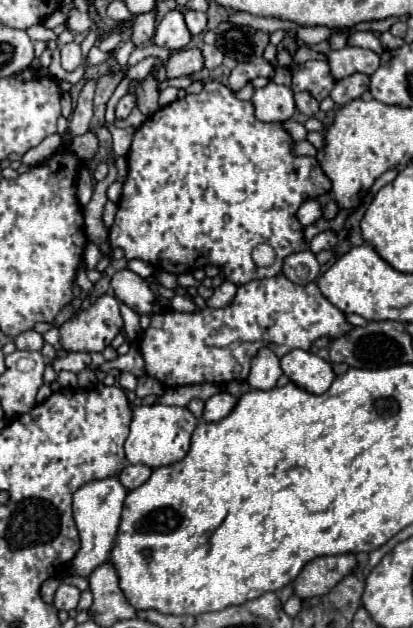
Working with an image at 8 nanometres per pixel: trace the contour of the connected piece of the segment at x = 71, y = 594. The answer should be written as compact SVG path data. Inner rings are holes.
M60 584L60 588L56 590L56 596L54 596L54 606L58 610L74 610L78 606L78 600L80 600L80 590L72 584Z

